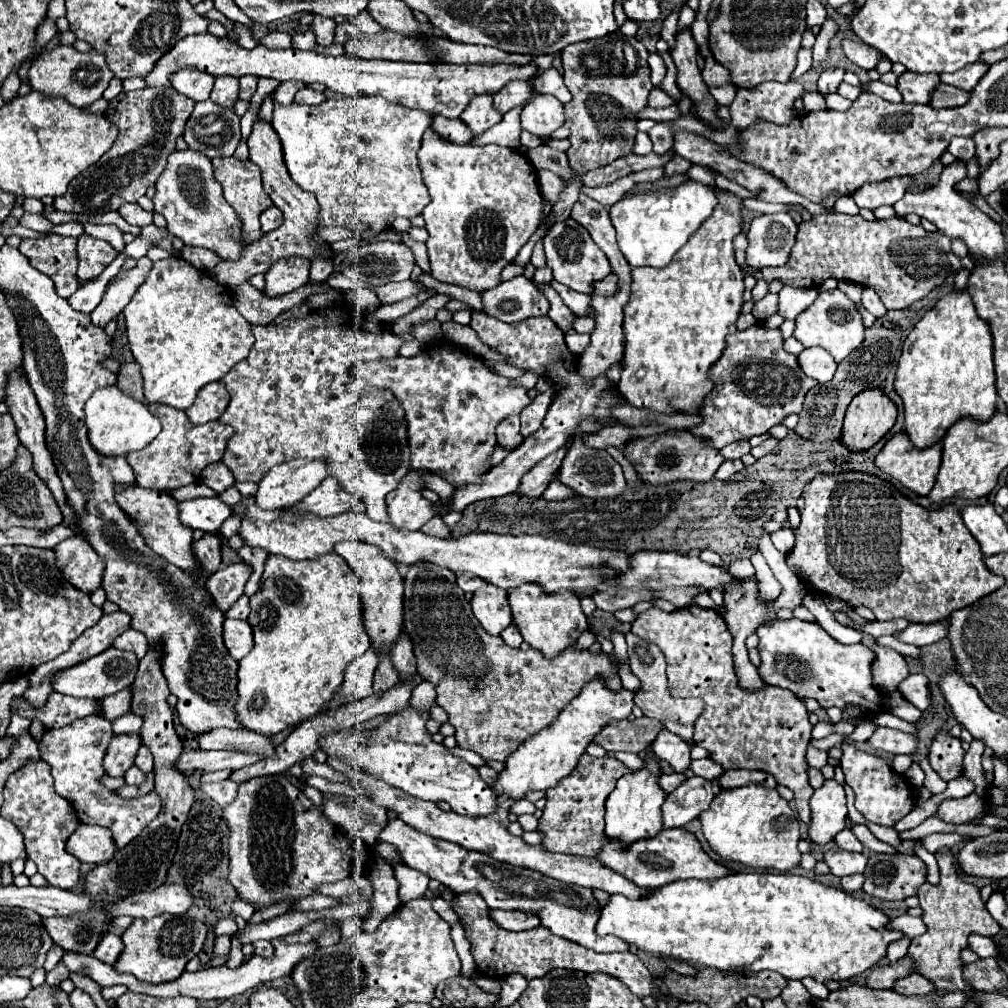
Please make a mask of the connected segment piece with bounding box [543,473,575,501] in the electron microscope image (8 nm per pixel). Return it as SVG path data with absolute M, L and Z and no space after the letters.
M555 473L553 481L549 481L549 487L543 493L543 499L545 501L563 501L563 499L569 499L569 497L575 497L575 493L567 485L561 485L557 481L557 473Z

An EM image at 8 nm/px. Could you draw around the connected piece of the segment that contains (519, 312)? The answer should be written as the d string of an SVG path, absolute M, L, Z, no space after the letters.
M523 275L503 281L497 289L481 293L485 315L497 317L505 323L517 323L529 317L547 315L549 301Z

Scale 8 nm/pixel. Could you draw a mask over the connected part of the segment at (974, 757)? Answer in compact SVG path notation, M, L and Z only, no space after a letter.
M973 739L969 751L965 753L965 759L963 759L963 777L971 779L975 783L975 789L977 793L985 799L985 793L989 793L989 781L985 779L985 773L983 773L983 767L981 767L981 755L983 755L983 749L985 745L981 745L981 741Z

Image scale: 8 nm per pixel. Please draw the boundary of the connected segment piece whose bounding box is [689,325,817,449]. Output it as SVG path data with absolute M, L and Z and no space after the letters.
M761 325L727 337L723 357L709 371L709 379L713 381L713 391L709 391L709 397L705 397L701 409L695 413L701 417L701 423L689 431L715 449L753 435L763 435L773 425L783 423L787 415L799 413L805 393L817 385L817 381L803 375L797 357L783 349L779 329L765 329Z

